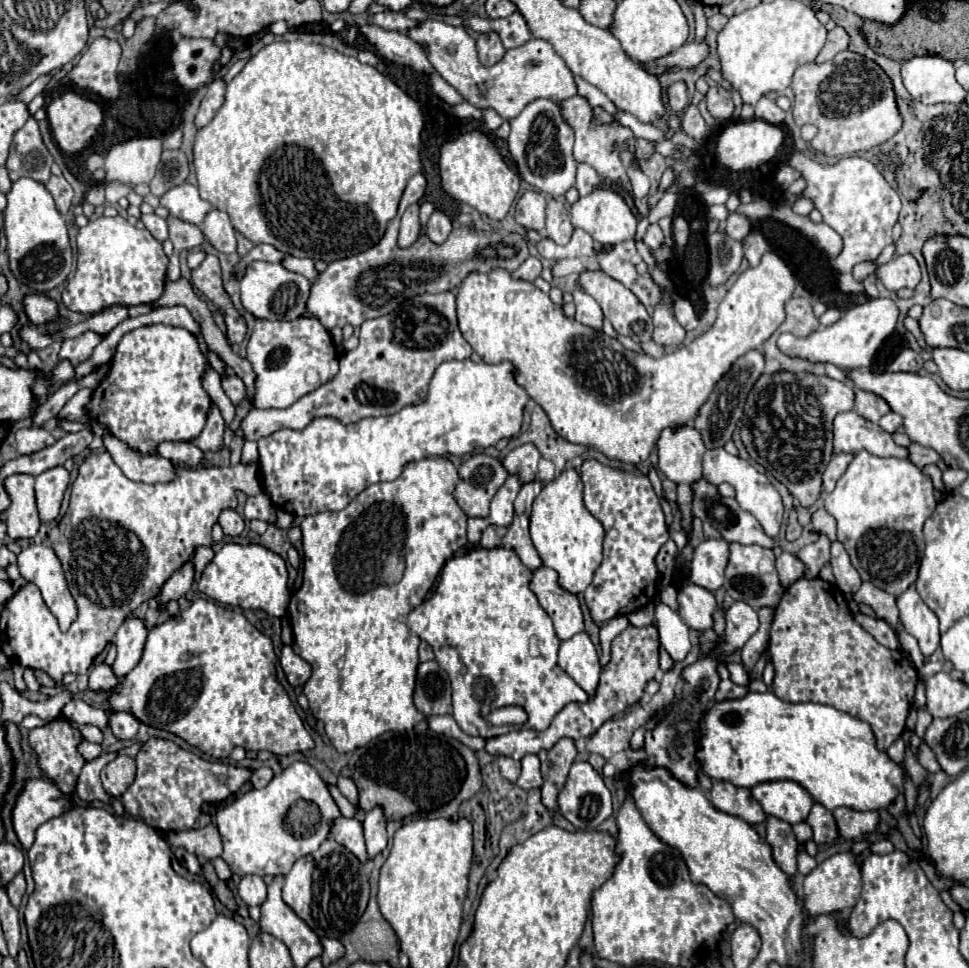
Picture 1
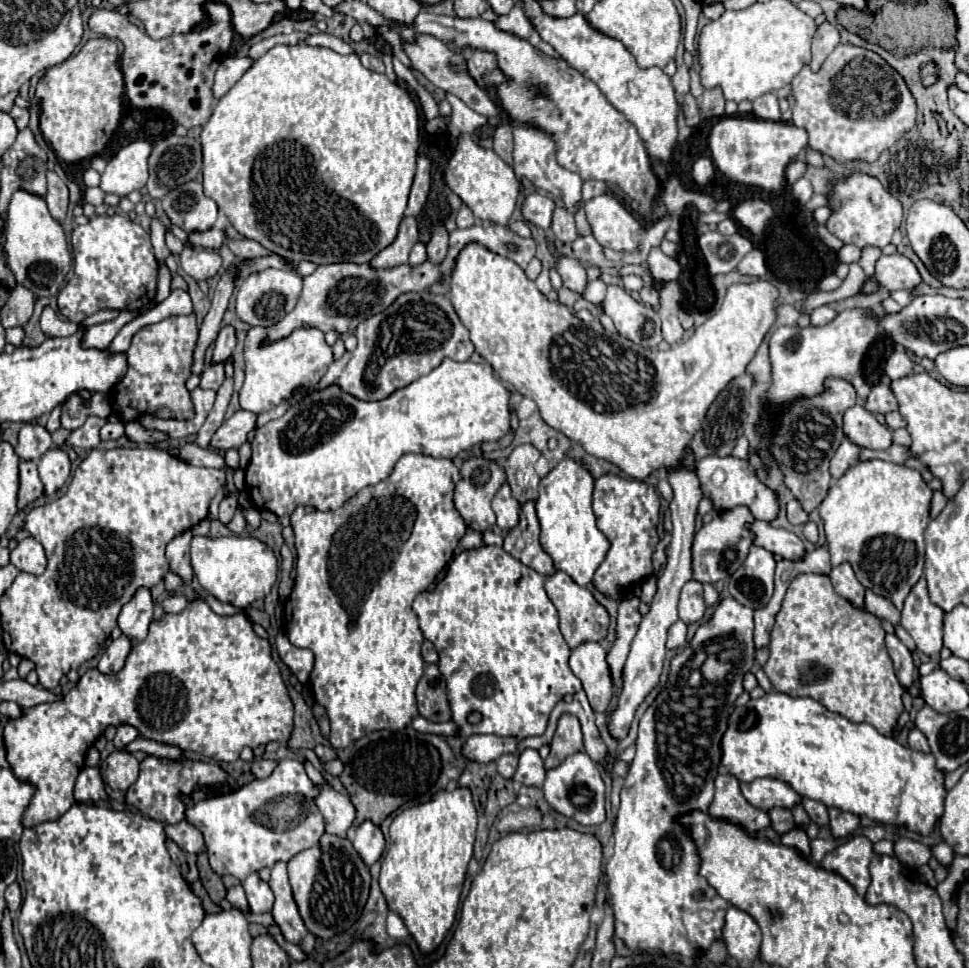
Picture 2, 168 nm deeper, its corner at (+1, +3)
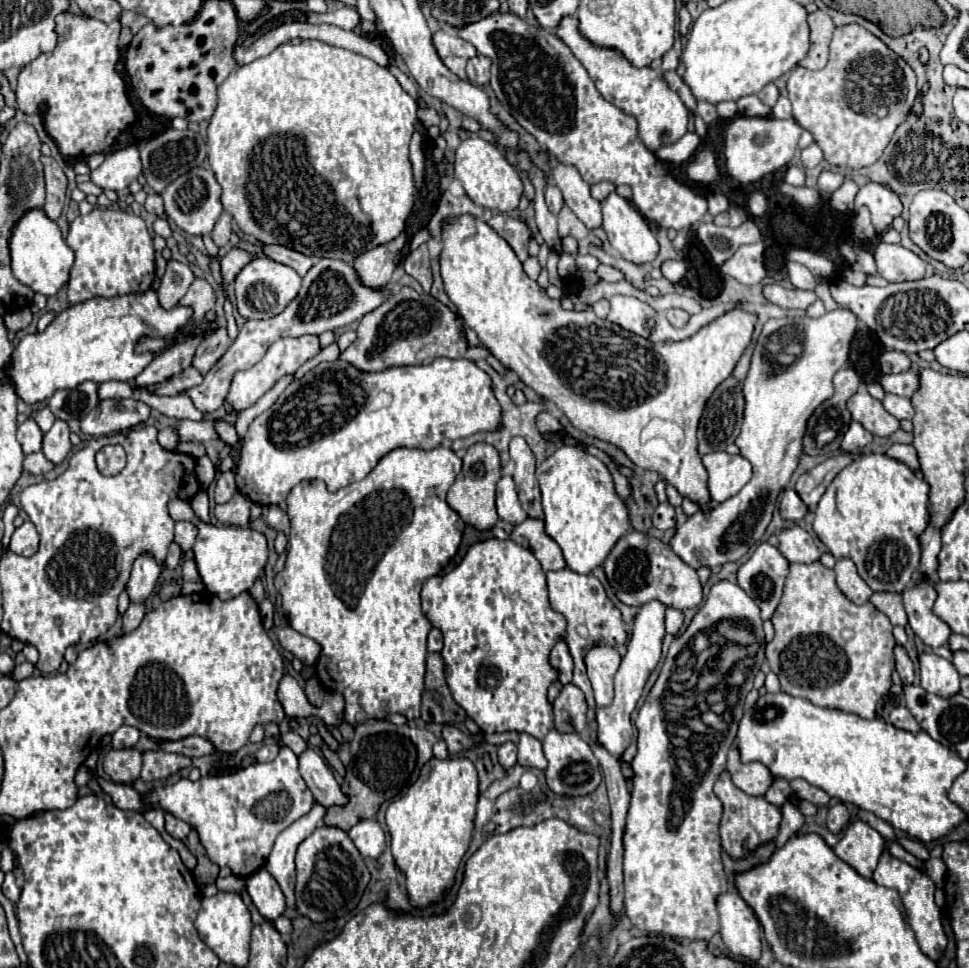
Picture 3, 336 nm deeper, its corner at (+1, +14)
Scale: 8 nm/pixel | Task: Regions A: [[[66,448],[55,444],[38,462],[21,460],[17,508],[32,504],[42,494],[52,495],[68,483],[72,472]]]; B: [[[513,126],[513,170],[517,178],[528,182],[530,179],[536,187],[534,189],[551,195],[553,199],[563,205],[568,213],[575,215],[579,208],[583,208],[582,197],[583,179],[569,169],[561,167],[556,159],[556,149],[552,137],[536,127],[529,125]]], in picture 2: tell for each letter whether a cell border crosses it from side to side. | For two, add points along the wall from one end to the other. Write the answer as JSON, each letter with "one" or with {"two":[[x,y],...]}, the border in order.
{"A":{"two":[[37,462],[38,476],[43,485],[44,493]]},"B":"one"}

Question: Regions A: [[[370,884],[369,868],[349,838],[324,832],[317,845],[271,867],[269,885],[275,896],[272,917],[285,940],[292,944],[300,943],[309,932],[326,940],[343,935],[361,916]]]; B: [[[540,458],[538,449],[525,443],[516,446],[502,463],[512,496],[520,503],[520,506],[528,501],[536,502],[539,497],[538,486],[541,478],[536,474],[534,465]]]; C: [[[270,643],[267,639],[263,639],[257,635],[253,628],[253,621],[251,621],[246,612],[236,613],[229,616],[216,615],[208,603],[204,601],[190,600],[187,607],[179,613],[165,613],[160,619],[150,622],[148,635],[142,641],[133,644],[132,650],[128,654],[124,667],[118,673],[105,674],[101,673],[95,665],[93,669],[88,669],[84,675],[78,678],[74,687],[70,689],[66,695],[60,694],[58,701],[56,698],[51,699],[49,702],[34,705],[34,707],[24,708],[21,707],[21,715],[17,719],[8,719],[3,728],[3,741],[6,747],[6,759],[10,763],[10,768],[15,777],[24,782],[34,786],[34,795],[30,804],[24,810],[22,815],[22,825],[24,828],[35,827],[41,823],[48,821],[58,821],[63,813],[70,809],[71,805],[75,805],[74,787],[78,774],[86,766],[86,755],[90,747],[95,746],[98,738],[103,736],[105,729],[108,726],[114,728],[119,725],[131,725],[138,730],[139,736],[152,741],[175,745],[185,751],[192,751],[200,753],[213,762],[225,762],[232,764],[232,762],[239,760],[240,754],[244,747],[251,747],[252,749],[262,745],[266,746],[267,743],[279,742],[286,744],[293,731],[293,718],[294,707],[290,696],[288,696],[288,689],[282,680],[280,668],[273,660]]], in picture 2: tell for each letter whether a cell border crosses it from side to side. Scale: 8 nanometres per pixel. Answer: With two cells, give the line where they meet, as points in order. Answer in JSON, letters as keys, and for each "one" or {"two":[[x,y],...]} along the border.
{"A":{"two":[[287,862],[286,871],[293,901],[308,932]]},"B":"one","C":"one"}

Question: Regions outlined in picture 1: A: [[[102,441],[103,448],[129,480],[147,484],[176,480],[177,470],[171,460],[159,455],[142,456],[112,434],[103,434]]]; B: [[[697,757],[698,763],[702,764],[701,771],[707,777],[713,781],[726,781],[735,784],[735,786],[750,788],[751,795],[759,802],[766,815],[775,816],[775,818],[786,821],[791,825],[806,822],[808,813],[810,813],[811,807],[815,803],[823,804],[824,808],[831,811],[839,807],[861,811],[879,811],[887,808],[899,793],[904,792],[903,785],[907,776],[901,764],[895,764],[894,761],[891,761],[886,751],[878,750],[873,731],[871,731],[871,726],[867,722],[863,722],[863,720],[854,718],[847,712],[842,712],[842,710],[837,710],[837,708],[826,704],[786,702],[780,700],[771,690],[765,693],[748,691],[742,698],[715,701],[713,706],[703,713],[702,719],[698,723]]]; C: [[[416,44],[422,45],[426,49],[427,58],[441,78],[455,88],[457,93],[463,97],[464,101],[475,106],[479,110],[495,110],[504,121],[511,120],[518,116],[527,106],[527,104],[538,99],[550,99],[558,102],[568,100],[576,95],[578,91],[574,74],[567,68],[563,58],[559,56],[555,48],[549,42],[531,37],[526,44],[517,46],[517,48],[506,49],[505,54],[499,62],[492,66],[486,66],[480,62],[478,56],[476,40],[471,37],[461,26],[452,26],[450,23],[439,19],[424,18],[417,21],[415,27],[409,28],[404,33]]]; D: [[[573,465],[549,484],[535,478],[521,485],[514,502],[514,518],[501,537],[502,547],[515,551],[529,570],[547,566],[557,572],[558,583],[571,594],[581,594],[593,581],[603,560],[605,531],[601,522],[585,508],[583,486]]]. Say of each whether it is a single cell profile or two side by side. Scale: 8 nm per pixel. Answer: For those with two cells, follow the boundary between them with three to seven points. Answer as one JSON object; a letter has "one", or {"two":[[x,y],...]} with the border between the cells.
{"A":"one","B":{"two":[[750,789],[763,781],[793,779],[798,781],[816,802]]},"C":"one","D":{"two":[[544,484],[532,501],[529,516],[529,536],[542,564]]}}

